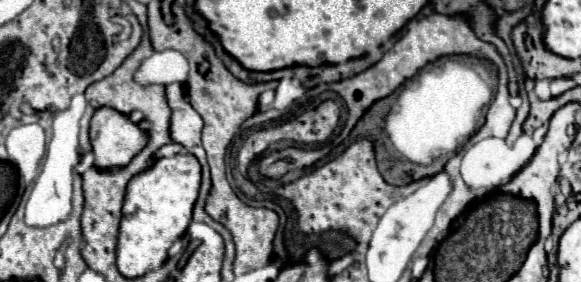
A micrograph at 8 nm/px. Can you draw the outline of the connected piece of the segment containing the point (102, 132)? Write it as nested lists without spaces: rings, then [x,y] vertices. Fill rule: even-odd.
[[[98,108],[90,122],[90,144],[98,170],[124,168],[146,144],[144,132],[128,116]]]

